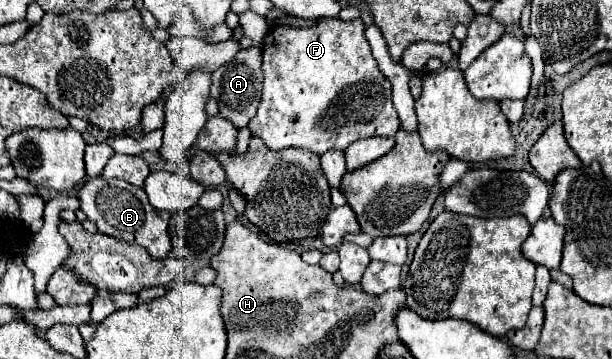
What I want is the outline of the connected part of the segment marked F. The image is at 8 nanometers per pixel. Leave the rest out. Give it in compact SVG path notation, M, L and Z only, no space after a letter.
M323 18L319 20L315 26L311 28L291 28L291 26L273 26L265 38L265 46L263 46L263 96L261 96L261 104L257 108L255 118L249 120L249 130L251 134L259 136L265 146L269 150L283 150L283 148L305 148L311 150L315 154L325 154L327 150L335 148L335 150L345 150L349 144L353 144L355 140L361 138L369 138L369 136L389 136L395 138L397 134L397 112L393 112L393 104L391 104L391 96L389 96L389 80L385 80L383 72L377 68L377 62L373 60L369 42L365 38L365 24L361 22L361 18L357 20L349 20L343 22L339 18Z

